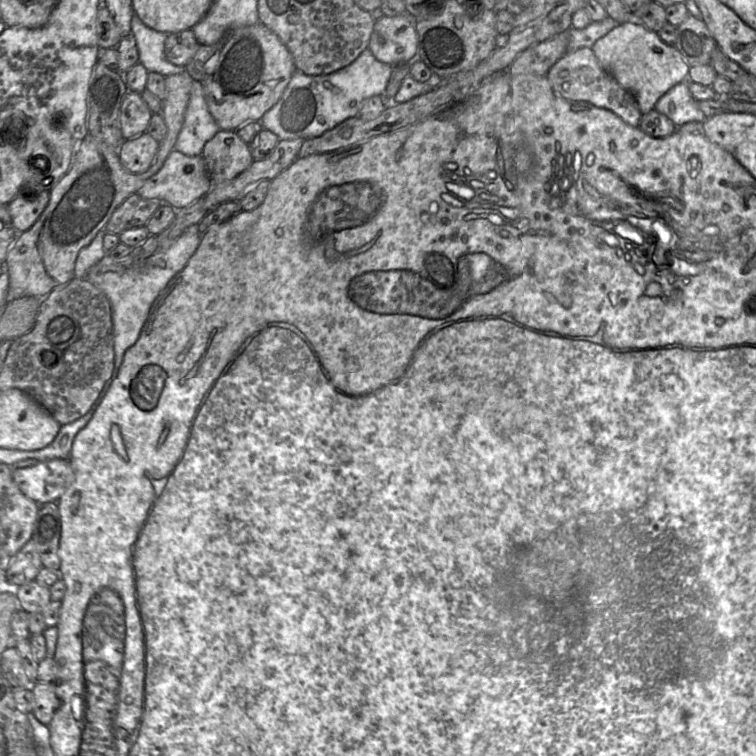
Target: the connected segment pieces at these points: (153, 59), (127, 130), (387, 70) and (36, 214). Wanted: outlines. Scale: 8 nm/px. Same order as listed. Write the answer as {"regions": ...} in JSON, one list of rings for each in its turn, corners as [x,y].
{"regions":[[[[135,14],[131,21],[131,33],[136,40],[139,63],[148,72],[156,72],[165,77],[185,72],[185,67],[172,64],[165,56],[165,41],[169,34],[146,26]]],[[[128,91],[123,98],[120,111],[123,138],[128,140],[146,132],[152,116],[153,113],[141,93]]],[[[369,48],[349,65],[330,74],[306,75],[296,70],[279,101],[262,116],[261,126],[276,134],[280,140],[319,137],[343,121],[357,116],[364,100],[375,95],[384,95],[392,70],[391,65],[378,61]]],[[[49,191],[39,193],[19,194],[8,203],[12,219],[11,226],[17,232],[29,230],[39,219],[50,200]]]]}

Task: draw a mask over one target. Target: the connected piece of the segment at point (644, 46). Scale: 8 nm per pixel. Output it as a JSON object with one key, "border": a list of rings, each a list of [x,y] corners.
{"border":[[[641,22],[619,24],[592,46],[600,66],[635,98],[642,115],[654,110],[658,100],[675,85],[688,80],[690,66],[675,46],[665,44],[657,32],[647,29]]]}

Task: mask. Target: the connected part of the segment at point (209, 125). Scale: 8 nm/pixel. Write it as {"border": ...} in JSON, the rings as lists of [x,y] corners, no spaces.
{"border":[[[194,80],[174,150],[191,157],[200,156],[205,144],[220,130],[209,111],[202,82]]]}

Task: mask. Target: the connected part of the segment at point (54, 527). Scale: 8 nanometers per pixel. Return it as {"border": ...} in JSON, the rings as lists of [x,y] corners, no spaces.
{"border":[[[56,502],[40,505],[30,540],[35,543],[42,566],[58,572],[61,518]]]}

